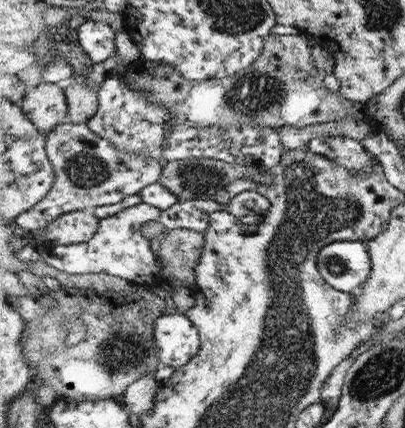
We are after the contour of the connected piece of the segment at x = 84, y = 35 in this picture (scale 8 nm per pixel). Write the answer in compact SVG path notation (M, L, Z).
M88 20L79 28L79 41L91 60L101 63L116 56L118 34L110 24Z

